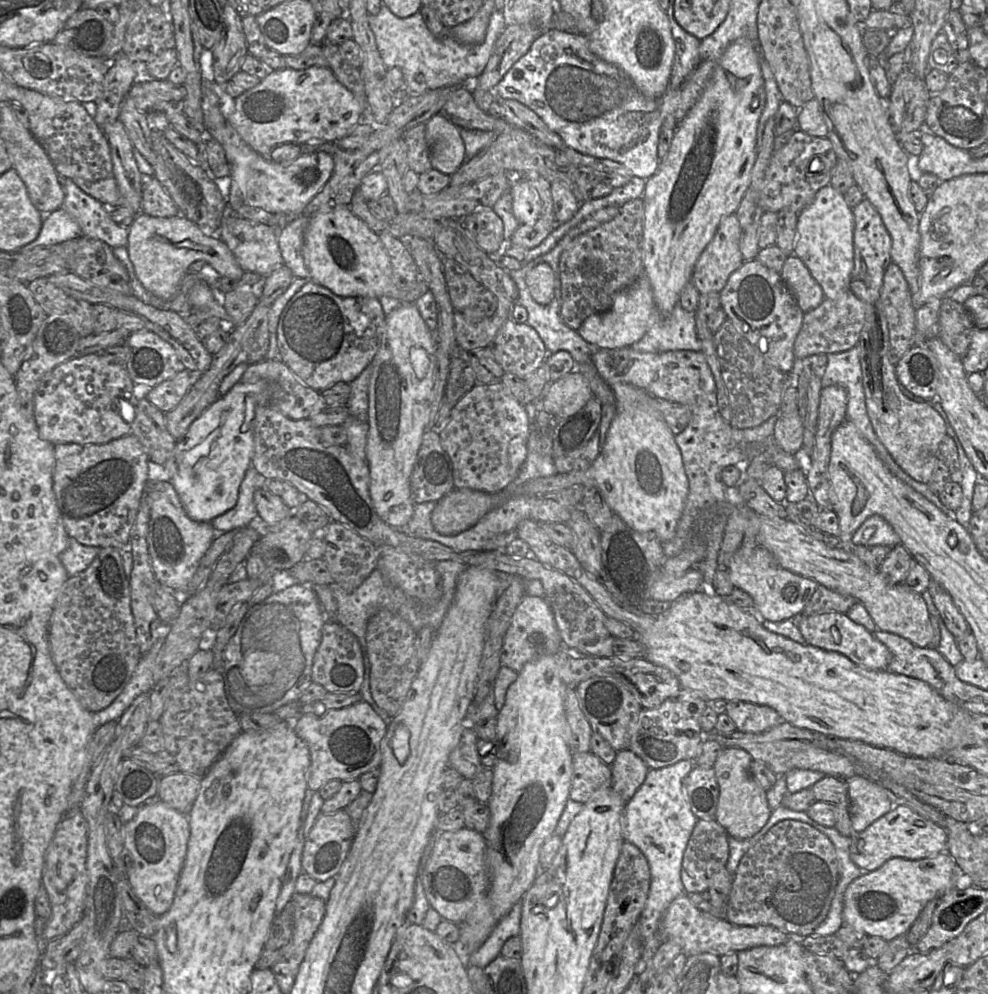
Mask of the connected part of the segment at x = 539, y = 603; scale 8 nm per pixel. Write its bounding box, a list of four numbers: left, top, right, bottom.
[501,595,564,672]

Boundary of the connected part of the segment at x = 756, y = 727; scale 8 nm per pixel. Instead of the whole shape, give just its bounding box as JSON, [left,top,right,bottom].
[726,701,783,733]

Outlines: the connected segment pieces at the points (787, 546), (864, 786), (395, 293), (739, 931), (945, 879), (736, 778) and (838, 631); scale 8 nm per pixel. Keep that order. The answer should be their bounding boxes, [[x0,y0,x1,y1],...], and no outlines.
[[757,516,932,648],[845,775,894,833],[303,205,400,298],[659,893,790,957],[844,852,963,942],[713,747,772,839],[794,612,891,670]]

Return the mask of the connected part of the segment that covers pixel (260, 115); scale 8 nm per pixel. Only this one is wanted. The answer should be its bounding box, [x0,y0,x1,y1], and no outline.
[229,66,361,157]

